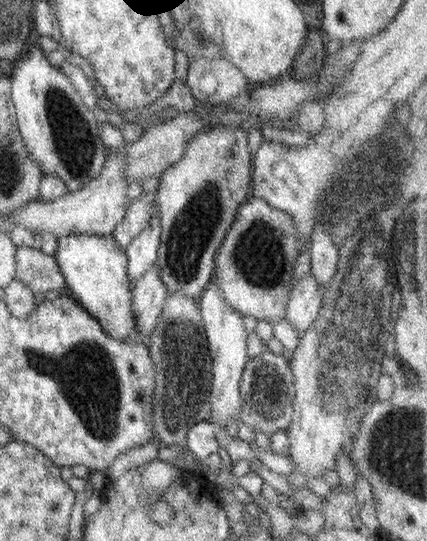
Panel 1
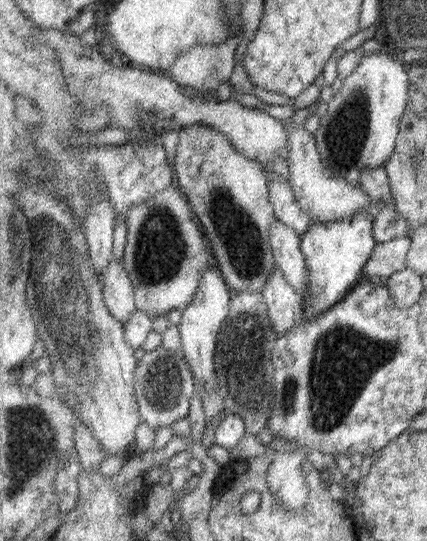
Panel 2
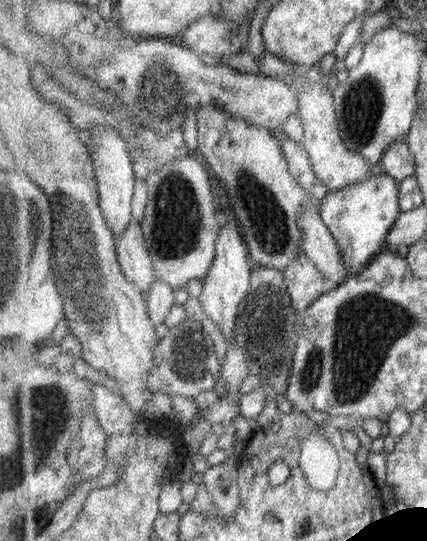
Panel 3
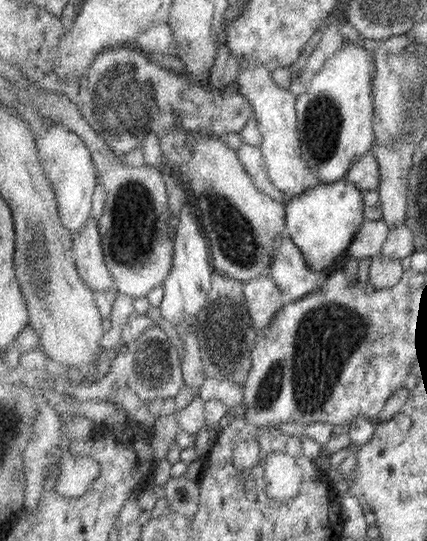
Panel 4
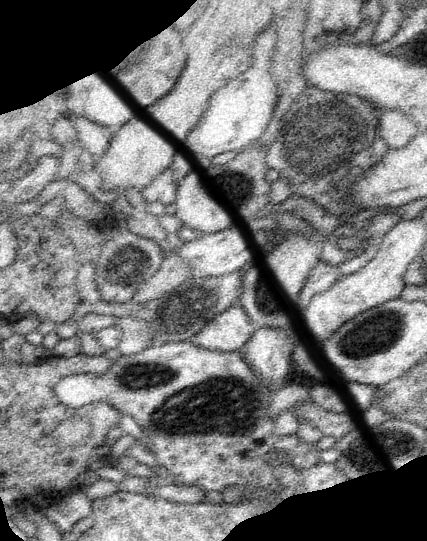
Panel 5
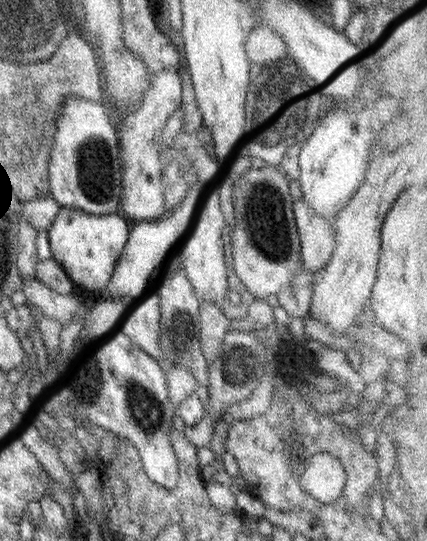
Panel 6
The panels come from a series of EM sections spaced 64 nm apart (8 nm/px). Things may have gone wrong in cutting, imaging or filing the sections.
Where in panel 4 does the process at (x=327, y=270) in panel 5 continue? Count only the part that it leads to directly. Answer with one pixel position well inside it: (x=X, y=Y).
(x=252, y=157)

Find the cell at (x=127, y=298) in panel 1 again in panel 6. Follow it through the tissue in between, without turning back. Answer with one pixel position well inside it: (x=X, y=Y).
(x=86, y=247)

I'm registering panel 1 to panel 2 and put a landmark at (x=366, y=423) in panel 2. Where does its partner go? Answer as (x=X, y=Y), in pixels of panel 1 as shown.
(x=64, y=435)

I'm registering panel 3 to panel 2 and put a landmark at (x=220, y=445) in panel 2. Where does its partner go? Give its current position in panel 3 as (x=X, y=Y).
(x=245, y=418)

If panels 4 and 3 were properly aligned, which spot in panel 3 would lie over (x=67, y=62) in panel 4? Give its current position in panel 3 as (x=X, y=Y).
(x=106, y=51)

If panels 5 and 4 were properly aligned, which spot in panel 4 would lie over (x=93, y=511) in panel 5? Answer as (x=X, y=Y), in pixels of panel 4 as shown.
(x=360, y=492)

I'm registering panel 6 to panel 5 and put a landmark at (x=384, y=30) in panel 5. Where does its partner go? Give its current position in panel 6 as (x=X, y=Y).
(x=355, y=24)

